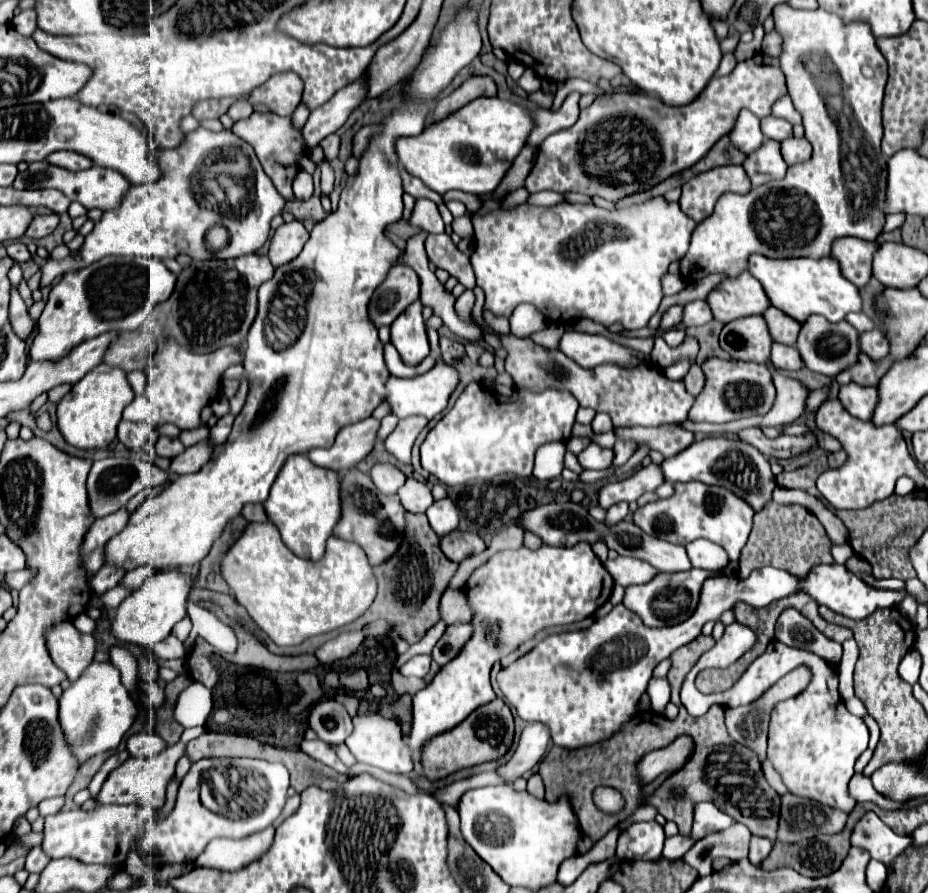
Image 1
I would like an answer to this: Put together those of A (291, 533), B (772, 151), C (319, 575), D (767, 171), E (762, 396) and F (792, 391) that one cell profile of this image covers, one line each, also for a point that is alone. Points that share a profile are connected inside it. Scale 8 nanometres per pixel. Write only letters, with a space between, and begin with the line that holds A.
A
B D
C
E
F

